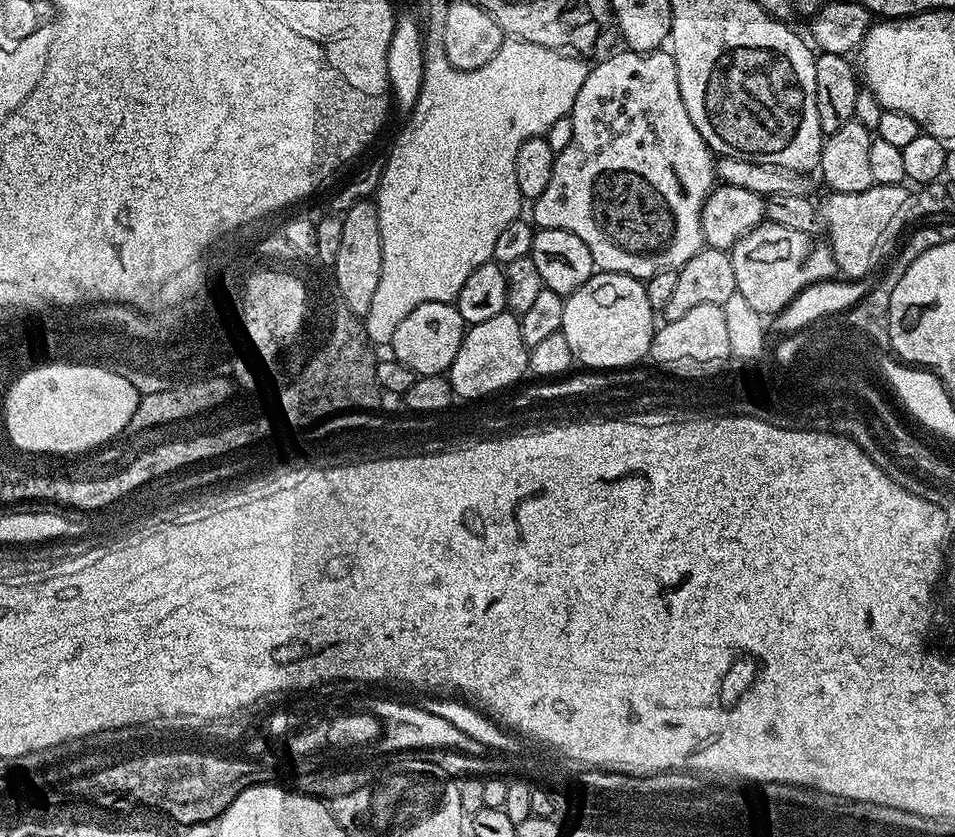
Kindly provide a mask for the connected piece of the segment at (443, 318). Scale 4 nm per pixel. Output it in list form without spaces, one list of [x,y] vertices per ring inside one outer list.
[[[422,302],[422,306],[414,306],[414,310],[410,310],[402,322],[398,322],[398,330],[394,330],[390,345],[391,355],[402,362],[402,366],[416,373],[417,377],[443,376],[454,362],[458,346],[462,346],[465,331],[464,319],[462,314],[458,314],[455,303]]]

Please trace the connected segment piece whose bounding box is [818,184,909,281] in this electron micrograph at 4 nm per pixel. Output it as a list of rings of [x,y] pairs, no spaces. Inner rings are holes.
[[[873,184],[872,187],[857,192],[829,191],[828,197],[819,201],[820,218],[826,232],[828,228],[826,243],[834,254],[841,277],[849,281],[860,281],[872,272],[872,260],[875,261],[878,256],[875,252],[878,238],[886,230],[897,209],[900,209],[901,203],[906,201],[908,194],[909,189],[904,184]]]

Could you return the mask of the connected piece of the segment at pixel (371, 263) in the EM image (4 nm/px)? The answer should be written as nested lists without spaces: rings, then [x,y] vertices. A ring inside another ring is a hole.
[[[361,199],[343,211],[342,243],[330,272],[353,316],[362,318],[372,311],[370,302],[374,299],[374,290],[378,290],[378,278],[382,274],[382,234],[378,230],[378,210],[371,199]]]

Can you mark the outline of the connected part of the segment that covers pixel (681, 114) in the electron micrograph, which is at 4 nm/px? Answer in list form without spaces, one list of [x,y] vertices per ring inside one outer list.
[[[657,50],[648,53],[621,51],[606,57],[601,64],[593,63],[589,67],[586,82],[582,82],[582,90],[578,90],[578,98],[574,98],[574,106],[570,113],[574,122],[574,134],[570,137],[566,150],[556,153],[554,174],[550,174],[550,183],[546,185],[546,190],[542,190],[542,194],[538,194],[538,198],[531,201],[530,220],[537,229],[570,230],[570,234],[578,234],[578,238],[582,238],[582,242],[590,246],[590,254],[599,271],[626,274],[633,276],[635,280],[646,282],[662,270],[680,268],[705,247],[702,214],[708,196],[718,184],[718,160],[702,138],[702,134],[698,134],[694,122],[690,122],[690,114],[686,114],[686,102],[682,102],[682,90],[678,90],[678,66],[671,51]]]

